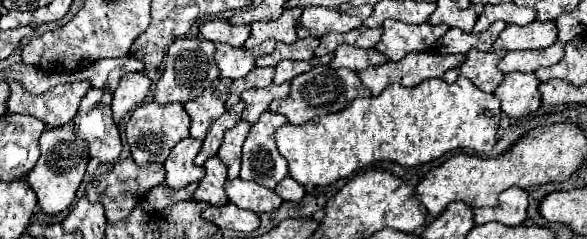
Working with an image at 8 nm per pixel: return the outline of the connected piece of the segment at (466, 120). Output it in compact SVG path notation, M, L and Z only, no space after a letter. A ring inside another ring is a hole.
M466 77L456 79L448 85L444 79L426 79L416 87L390 85L376 97L356 99L338 113L316 117L304 125L282 125L276 129L276 147L280 155L288 161L290 175L300 185L332 185L342 177L348 177L358 167L366 167L376 161L396 161L404 167L422 165L440 159L444 153L454 149L472 149L476 153L490 153L496 145L496 131L502 111L500 101L480 91Z

